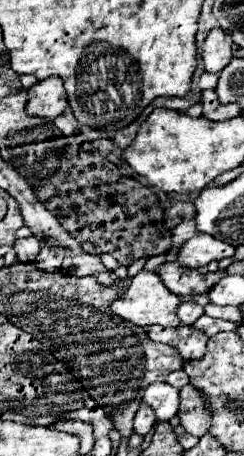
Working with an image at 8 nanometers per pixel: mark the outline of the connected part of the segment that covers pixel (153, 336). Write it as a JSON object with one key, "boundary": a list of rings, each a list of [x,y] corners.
{"boundary":[[[158,324],[148,326],[146,334],[150,340],[154,342],[164,342],[174,346],[182,358],[186,360],[194,360],[194,358],[202,358],[206,352],[206,334],[198,328],[192,326],[178,326],[178,328],[162,328]]]}

